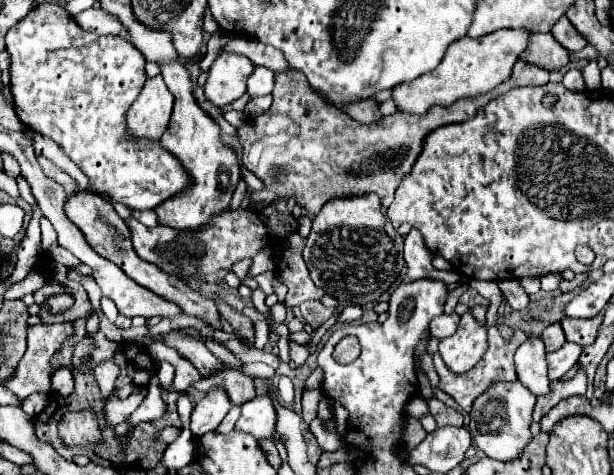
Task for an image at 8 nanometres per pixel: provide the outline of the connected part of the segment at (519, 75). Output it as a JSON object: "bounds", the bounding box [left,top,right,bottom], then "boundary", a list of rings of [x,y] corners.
{"bounds":[239,61,549,217],"boundary":[[[517,61],[511,77],[499,83],[493,91],[459,99],[449,107],[431,107],[431,111],[421,117],[393,113],[365,125],[325,103],[313,89],[309,89],[301,71],[291,69],[283,75],[275,75],[273,105],[269,111],[247,119],[247,123],[239,127],[243,165],[267,185],[265,191],[253,191],[253,203],[273,203],[277,197],[289,199],[295,195],[297,203],[307,209],[309,217],[319,213],[327,199],[339,195],[377,193],[381,197],[381,205],[391,205],[395,189],[419,157],[427,133],[441,125],[461,123],[475,117],[475,113],[497,95],[525,85],[545,85],[547,81],[549,71]]]}

